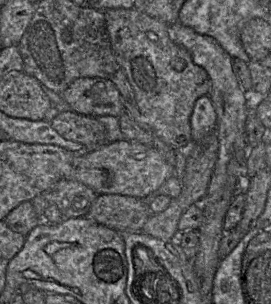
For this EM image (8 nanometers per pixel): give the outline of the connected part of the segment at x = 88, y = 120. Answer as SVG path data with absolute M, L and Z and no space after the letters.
M61 111L51 120L51 125L62 137L81 143L86 150L106 143L106 129L95 116Z

